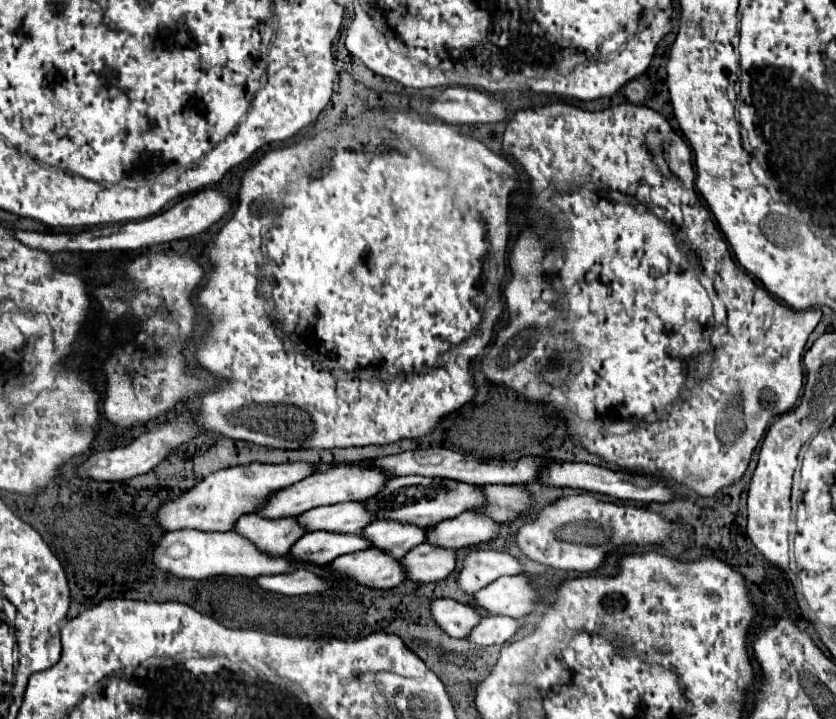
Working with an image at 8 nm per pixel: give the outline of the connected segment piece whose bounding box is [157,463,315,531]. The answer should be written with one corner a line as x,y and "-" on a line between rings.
249,463
227,467
211,473
197,487
183,493
181,497
163,503
157,513
157,523
165,527
165,531
175,529
199,529
199,531
233,531
235,523
241,515
251,515
265,507
269,497
293,483
315,473
313,463
283,463
283,465
263,465

